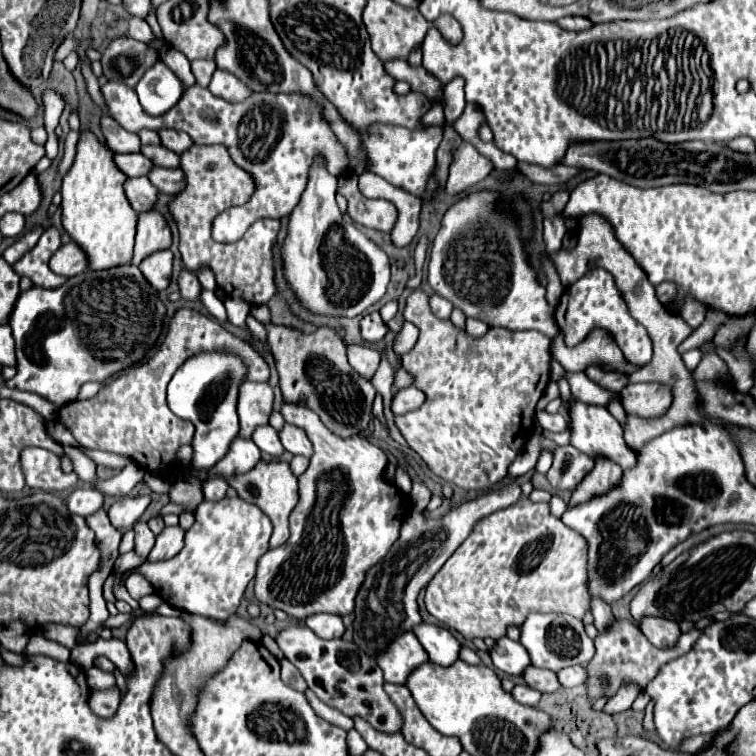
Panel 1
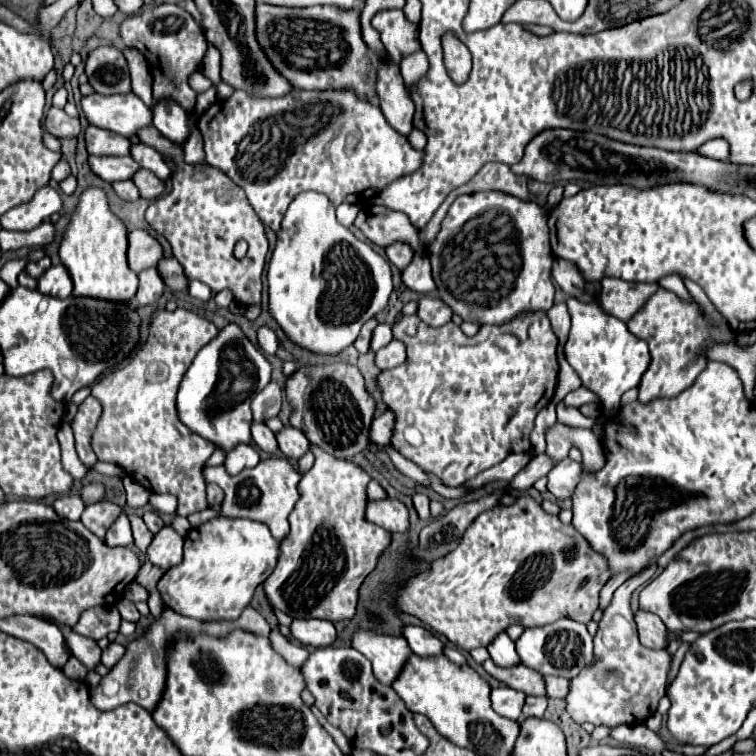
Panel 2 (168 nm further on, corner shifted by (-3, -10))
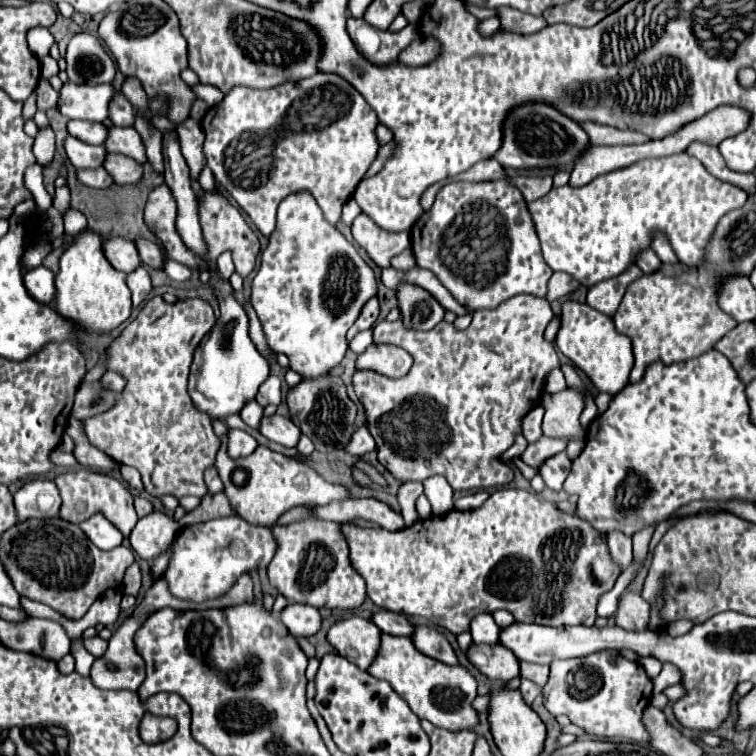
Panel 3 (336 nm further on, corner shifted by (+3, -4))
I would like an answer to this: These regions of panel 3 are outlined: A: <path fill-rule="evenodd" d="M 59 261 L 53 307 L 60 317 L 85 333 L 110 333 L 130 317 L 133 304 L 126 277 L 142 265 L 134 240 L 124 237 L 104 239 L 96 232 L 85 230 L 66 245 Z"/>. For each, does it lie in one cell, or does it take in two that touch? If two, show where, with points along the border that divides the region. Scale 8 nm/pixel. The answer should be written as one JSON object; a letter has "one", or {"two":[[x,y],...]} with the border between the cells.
{"A":{"two":[[104,239],[101,250],[105,258],[115,268],[127,273]]}}

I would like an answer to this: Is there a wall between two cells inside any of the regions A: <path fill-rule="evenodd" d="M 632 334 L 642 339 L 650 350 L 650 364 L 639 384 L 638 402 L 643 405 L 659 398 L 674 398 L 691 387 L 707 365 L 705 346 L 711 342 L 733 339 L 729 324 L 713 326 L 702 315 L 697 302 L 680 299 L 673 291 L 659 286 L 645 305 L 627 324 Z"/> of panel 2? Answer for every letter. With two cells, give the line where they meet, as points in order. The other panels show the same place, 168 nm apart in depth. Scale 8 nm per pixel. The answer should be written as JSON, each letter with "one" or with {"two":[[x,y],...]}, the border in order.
{"A":"one"}

